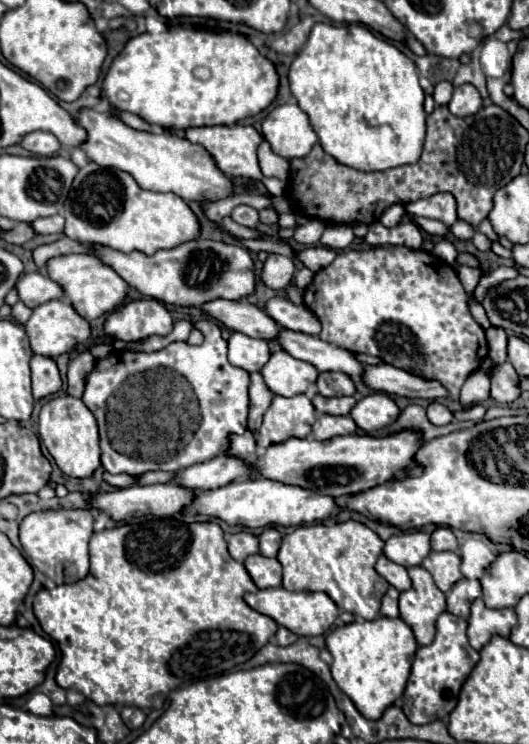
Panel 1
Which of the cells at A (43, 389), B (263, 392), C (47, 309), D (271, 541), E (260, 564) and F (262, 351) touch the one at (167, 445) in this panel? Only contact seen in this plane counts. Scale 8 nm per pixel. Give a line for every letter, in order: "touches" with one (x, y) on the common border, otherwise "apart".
A: apart
B: touches (249, 401)
C: apart
D: apart
E: apart
F: touches (233, 364)

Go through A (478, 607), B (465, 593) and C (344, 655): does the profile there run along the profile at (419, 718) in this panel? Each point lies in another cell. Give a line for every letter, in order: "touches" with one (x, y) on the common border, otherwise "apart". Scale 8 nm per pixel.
A: touches (467, 638)
B: touches (456, 615)
C: touches (410, 671)

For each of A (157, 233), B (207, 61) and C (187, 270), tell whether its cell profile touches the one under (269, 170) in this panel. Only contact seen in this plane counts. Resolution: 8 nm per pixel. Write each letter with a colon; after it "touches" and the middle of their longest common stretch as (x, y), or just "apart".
A: apart
B: apart
C: apart

